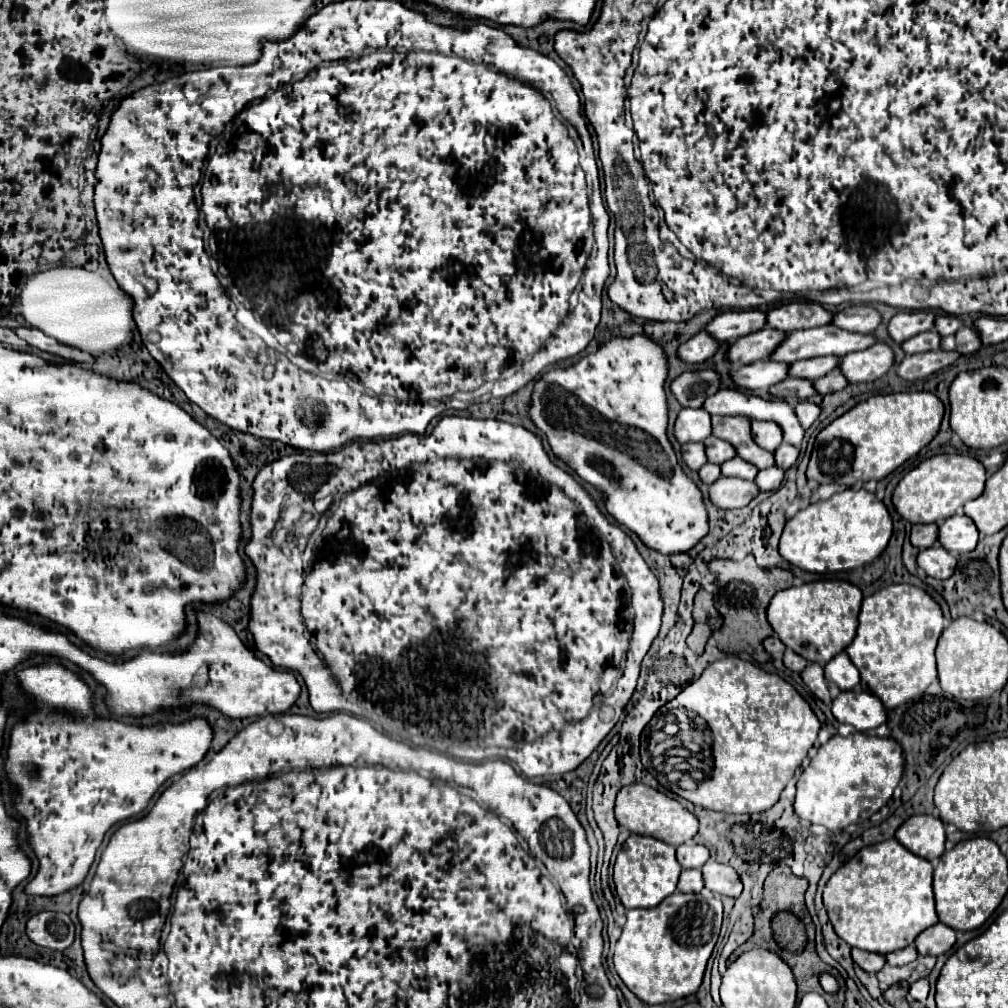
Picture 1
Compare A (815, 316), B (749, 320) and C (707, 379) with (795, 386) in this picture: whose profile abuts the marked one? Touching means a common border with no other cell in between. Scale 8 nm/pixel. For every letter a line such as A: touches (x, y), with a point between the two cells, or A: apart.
A: apart
B: apart
C: apart

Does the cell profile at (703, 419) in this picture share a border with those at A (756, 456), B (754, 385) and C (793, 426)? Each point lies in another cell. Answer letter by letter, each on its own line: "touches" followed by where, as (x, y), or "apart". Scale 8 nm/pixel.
A: touches (710, 425)
B: apart
C: touches (706, 411)

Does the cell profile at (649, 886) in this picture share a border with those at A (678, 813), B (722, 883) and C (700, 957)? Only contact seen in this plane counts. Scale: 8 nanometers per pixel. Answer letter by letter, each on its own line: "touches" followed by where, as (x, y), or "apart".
A: touches (654, 837)
B: apart
C: touches (654, 905)

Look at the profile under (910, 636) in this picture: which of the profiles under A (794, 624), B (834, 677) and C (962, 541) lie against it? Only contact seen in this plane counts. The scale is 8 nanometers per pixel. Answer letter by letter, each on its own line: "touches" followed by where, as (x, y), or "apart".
A: touches (858, 624)
B: touches (854, 665)
C: apart

